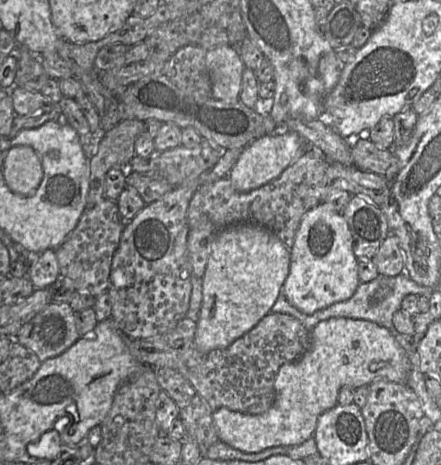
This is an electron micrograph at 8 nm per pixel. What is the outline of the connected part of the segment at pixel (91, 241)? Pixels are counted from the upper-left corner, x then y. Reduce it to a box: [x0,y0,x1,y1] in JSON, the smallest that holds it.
[55,196,125,297]

